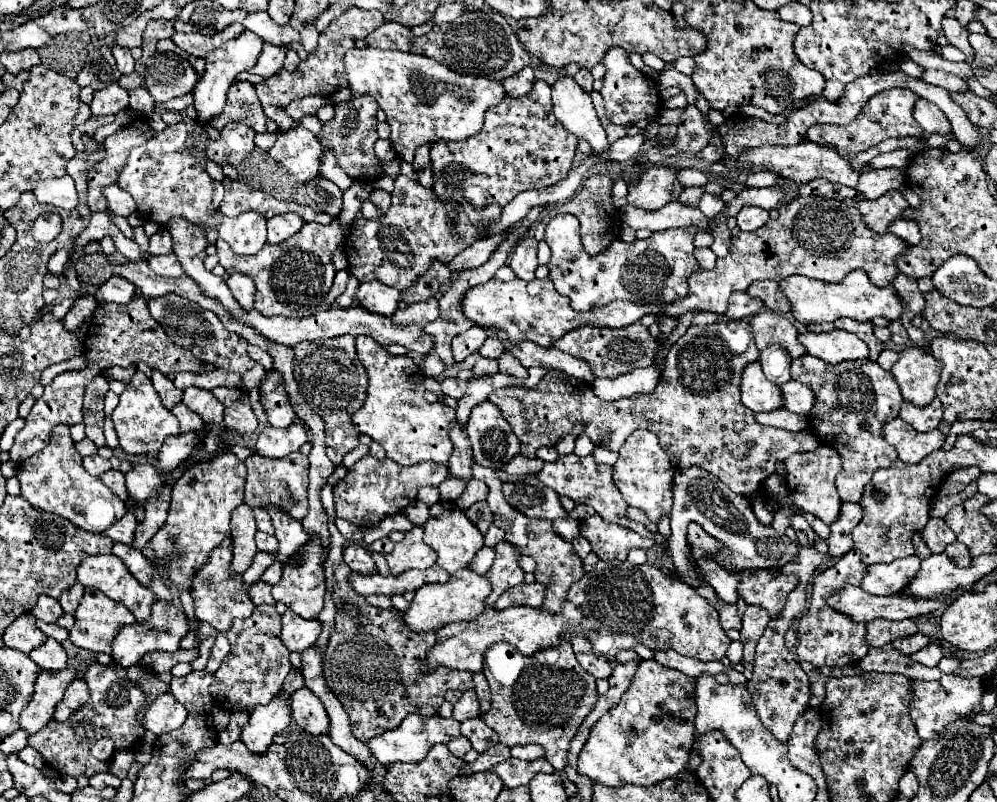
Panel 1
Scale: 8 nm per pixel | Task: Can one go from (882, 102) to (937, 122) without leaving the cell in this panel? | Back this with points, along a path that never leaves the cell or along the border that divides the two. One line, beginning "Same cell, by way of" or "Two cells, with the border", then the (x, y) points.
Two cells, with the border (918, 98), (916, 100), (915, 106), (913, 107), (912, 114), (915, 118), (915, 121), (922, 127), (923, 135)

